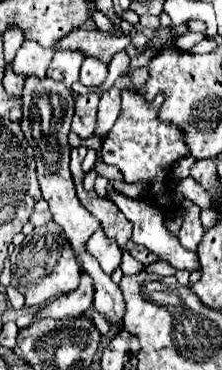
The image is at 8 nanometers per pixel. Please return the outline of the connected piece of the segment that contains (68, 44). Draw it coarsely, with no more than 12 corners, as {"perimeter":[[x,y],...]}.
{"perimeter":[[98,28],[70,32],[58,50],[82,50],[110,62],[130,44],[130,36],[112,36]]}

